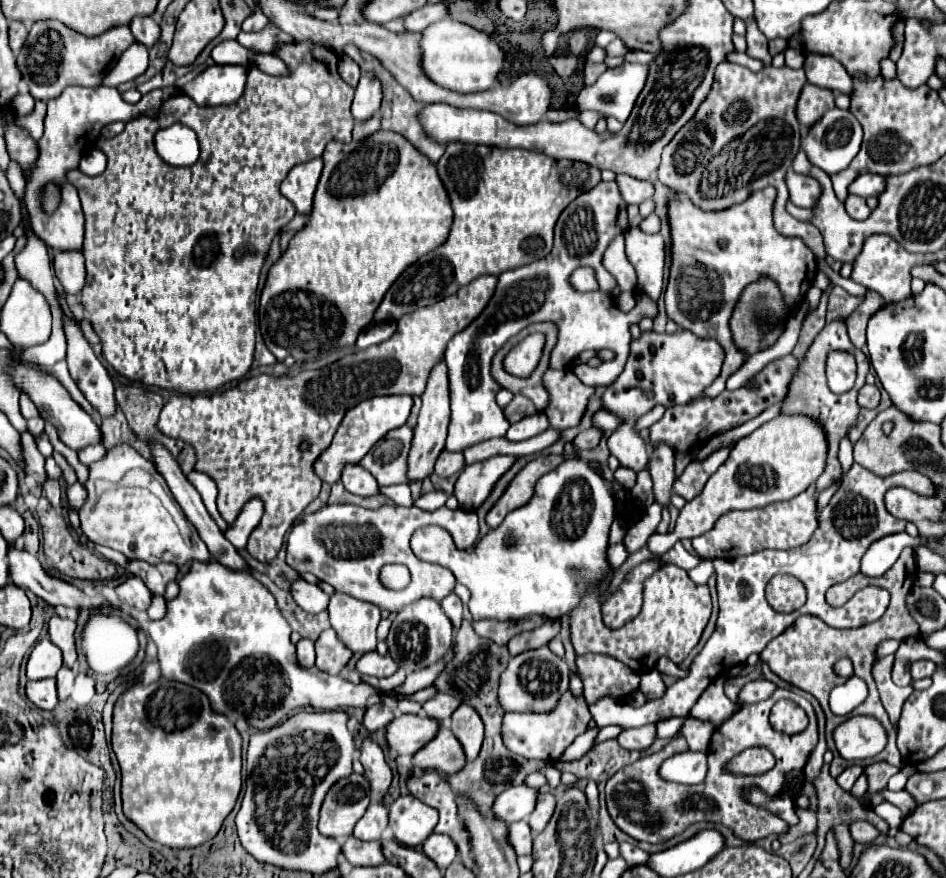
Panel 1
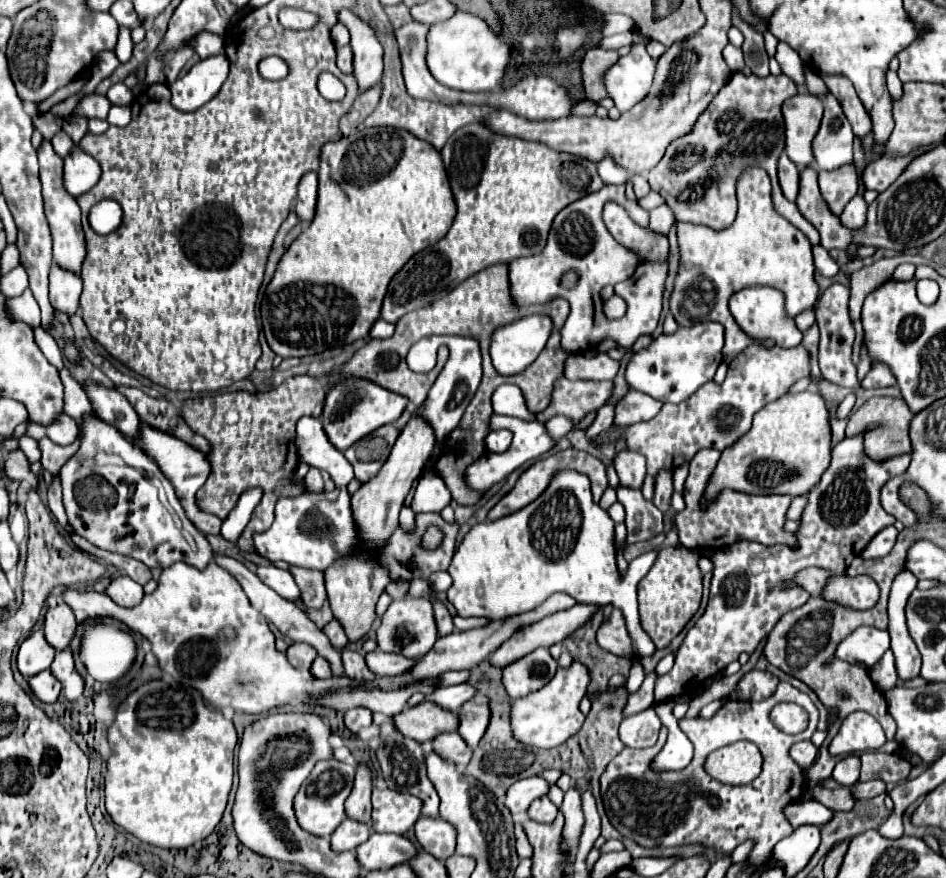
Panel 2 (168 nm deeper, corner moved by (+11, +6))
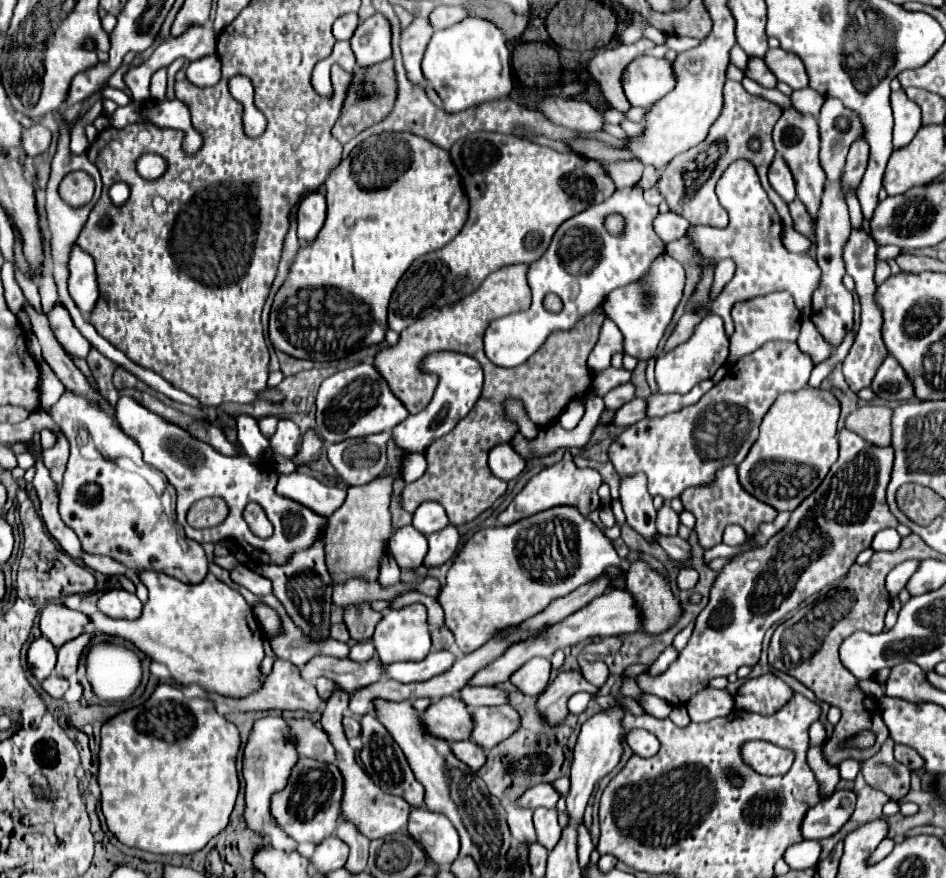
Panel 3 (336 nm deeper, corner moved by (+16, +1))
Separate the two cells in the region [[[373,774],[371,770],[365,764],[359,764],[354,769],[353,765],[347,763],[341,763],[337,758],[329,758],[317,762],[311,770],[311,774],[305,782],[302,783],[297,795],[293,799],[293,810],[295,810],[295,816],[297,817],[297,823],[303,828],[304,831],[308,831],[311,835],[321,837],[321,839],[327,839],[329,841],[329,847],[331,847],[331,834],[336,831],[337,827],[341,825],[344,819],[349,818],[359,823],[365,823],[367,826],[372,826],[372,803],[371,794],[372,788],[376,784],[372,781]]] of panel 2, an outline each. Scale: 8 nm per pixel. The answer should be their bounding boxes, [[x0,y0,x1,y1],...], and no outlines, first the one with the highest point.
[[293,758,354,847],[344,764,376,826]]

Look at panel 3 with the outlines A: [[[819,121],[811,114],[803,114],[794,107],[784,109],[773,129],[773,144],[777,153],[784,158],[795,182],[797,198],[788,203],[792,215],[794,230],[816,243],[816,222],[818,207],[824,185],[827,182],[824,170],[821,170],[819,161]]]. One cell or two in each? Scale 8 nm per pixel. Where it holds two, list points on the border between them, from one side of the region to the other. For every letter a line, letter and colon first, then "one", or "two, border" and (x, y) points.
A: two, border (797, 198), (805, 208), (815, 218)

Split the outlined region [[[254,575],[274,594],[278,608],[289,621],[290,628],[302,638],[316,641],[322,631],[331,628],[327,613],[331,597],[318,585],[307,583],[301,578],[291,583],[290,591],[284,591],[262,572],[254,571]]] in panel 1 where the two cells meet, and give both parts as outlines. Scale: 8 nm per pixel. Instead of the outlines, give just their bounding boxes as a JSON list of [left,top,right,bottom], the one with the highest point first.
[[254,570,331,642],[290,578,330,615]]

